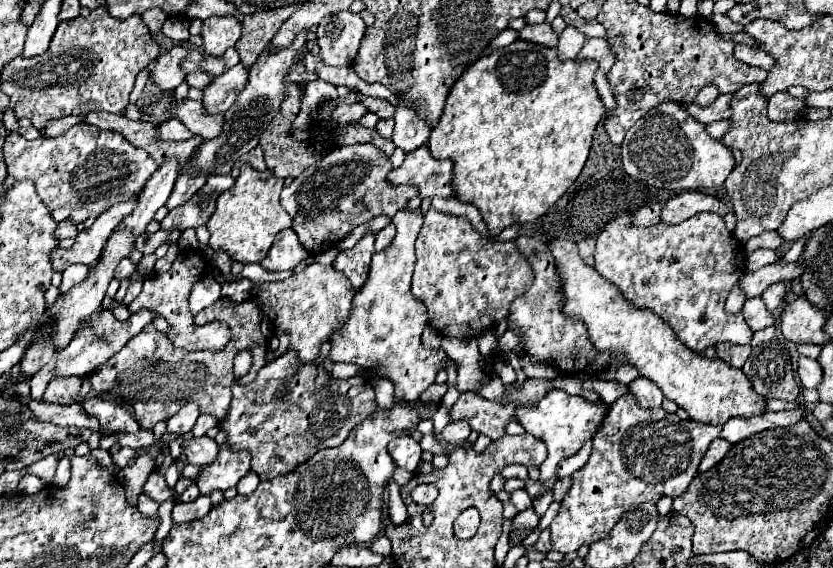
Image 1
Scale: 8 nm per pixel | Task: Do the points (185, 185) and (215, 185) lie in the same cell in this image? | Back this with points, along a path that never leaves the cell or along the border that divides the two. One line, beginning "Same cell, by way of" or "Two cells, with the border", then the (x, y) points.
Two cells, with the border (170, 210), (173, 210), (174, 208), (181, 206), (182, 204), (187, 204), (188, 200), (191, 200), (202, 189), (202, 186), (206, 184), (206, 174)

